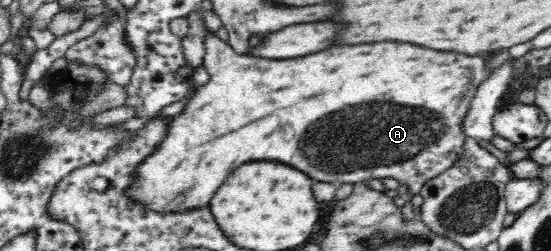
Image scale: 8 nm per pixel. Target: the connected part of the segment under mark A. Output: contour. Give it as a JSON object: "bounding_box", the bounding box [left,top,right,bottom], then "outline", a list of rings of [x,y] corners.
{"bounding_box":[129,25,489,219],"outline":[[[204,25],[204,47],[203,66],[210,75],[208,83],[198,88],[195,95],[190,99],[188,107],[174,118],[166,139],[162,141],[160,148],[150,154],[138,167],[138,177],[129,189],[129,195],[135,201],[141,201],[143,205],[158,213],[166,213],[166,211],[176,213],[176,211],[182,211],[182,209],[188,209],[188,207],[206,205],[214,197],[216,189],[224,183],[224,179],[238,165],[248,163],[248,161],[268,159],[268,161],[282,161],[282,163],[294,165],[296,169],[302,169],[304,173],[308,173],[312,179],[326,181],[326,183],[355,184],[358,182],[366,183],[372,179],[392,178],[400,185],[407,186],[408,200],[401,207],[401,212],[406,219],[416,218],[418,216],[414,214],[412,198],[421,192],[426,181],[450,169],[452,163],[462,155],[464,143],[467,141],[465,134],[462,132],[462,123],[470,108],[470,101],[474,99],[478,85],[489,77],[486,73],[486,67],[484,67],[486,59],[480,57],[480,55],[466,57],[466,55],[460,55],[460,53],[438,53],[434,49],[424,49],[424,47],[418,47],[418,45],[402,45],[402,43],[394,43],[394,41],[370,43],[370,45],[330,47],[326,51],[312,53],[312,55],[306,55],[306,57],[274,61],[274,59],[260,59],[260,57],[250,57],[250,55],[236,55],[234,48],[228,41],[220,39],[216,31],[209,30]]]}

